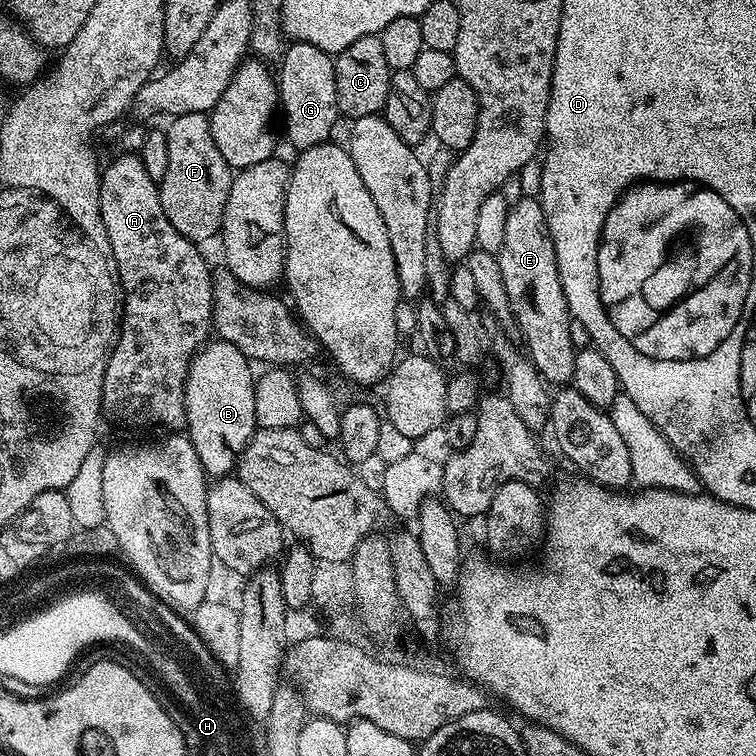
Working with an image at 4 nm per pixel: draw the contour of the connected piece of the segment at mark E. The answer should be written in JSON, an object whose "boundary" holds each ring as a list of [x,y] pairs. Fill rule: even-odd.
{"boundary":[[[539,199],[517,201],[504,220],[504,245],[498,248],[502,282],[506,282],[506,294],[519,335],[524,335],[524,344],[528,347],[527,359],[549,385],[564,386],[571,381],[578,350],[570,342],[572,317],[558,274],[554,242]]]}

